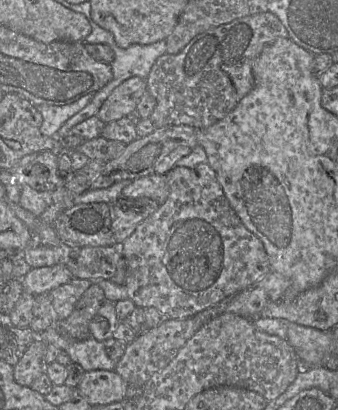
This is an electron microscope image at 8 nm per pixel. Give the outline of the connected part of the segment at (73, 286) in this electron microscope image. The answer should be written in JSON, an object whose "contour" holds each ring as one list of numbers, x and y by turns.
{"contour":[[73,278,50,292,56,323,58,320,65,320,69,317,77,302,92,283,88,279]]}

